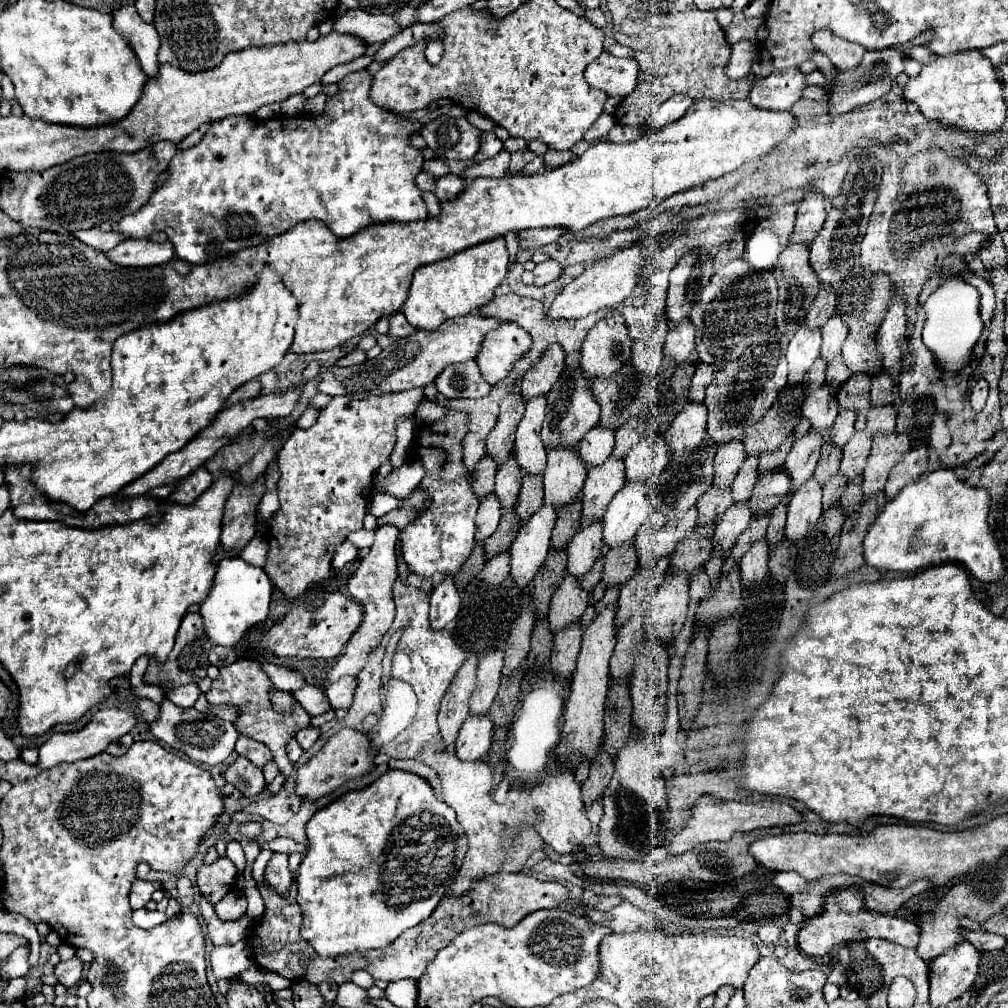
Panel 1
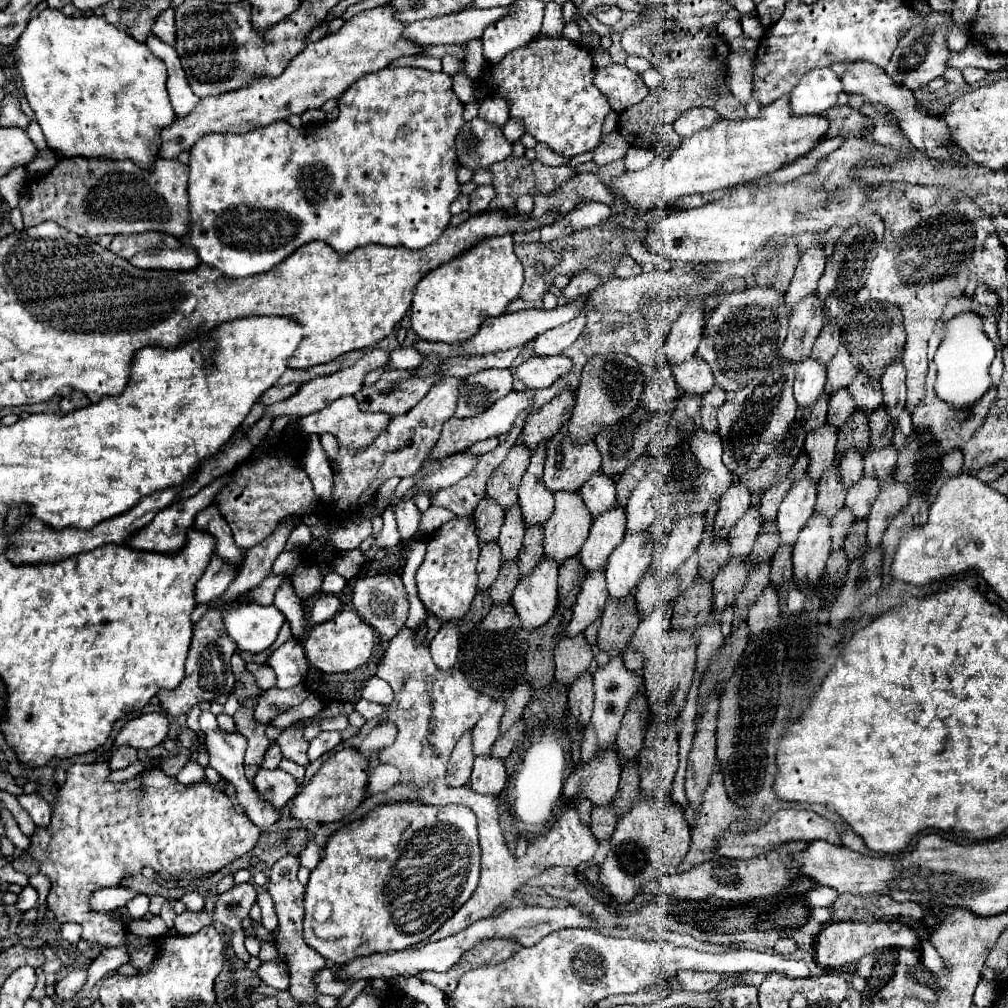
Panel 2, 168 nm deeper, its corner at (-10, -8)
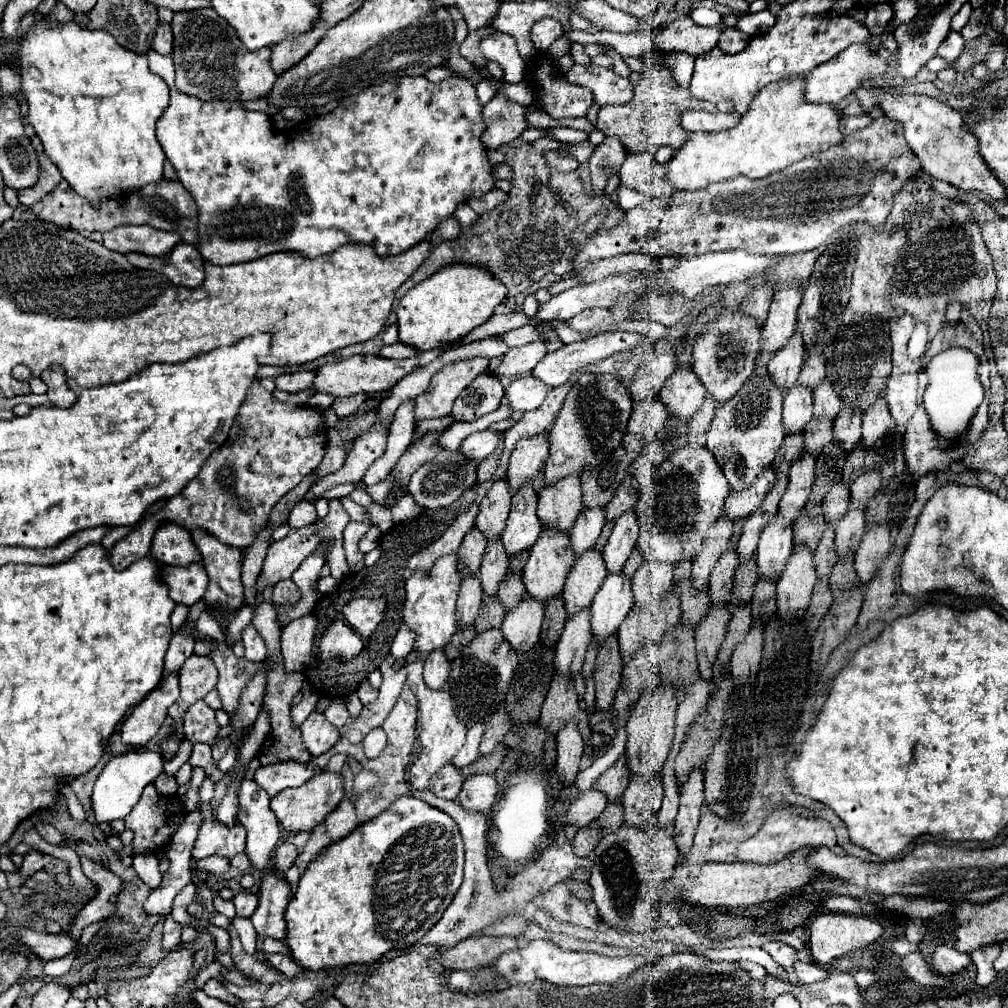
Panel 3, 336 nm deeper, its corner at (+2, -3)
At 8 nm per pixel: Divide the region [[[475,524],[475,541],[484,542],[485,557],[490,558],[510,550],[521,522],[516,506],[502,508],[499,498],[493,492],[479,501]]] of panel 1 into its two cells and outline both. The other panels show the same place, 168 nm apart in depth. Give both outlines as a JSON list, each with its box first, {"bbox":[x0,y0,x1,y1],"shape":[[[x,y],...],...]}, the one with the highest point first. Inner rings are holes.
[{"bbox":[475,492,501,542],"shape":[[[495,492],[489,493],[479,501],[475,524],[476,524],[476,542],[485,542],[487,538],[497,529],[497,524],[501,517],[501,502]]]},{"bbox":[484,506,520,558],"shape":[[[516,506],[502,508],[501,517],[497,529],[490,538],[484,542],[485,557],[490,558],[502,551],[510,550],[512,541],[520,529],[520,518],[516,511]]]}]

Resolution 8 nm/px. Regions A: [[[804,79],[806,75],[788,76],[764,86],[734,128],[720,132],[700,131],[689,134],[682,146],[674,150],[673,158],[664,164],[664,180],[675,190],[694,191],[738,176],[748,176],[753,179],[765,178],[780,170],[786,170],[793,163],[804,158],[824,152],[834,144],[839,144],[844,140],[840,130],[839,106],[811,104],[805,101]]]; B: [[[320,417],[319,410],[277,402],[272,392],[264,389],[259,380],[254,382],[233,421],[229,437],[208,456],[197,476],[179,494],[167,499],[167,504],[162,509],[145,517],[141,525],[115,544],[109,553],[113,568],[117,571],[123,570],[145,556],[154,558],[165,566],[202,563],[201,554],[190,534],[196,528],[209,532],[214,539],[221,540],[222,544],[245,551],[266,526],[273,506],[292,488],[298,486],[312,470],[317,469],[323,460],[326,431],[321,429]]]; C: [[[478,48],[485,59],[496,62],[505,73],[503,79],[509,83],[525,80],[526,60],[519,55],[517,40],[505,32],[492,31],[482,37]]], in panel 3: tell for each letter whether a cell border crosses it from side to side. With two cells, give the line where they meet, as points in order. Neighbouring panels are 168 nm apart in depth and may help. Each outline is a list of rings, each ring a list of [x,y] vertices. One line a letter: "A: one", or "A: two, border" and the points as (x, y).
A: one
B: two, border (189, 531), (172, 520), (160, 522), (152, 534), (149, 555)
C: one

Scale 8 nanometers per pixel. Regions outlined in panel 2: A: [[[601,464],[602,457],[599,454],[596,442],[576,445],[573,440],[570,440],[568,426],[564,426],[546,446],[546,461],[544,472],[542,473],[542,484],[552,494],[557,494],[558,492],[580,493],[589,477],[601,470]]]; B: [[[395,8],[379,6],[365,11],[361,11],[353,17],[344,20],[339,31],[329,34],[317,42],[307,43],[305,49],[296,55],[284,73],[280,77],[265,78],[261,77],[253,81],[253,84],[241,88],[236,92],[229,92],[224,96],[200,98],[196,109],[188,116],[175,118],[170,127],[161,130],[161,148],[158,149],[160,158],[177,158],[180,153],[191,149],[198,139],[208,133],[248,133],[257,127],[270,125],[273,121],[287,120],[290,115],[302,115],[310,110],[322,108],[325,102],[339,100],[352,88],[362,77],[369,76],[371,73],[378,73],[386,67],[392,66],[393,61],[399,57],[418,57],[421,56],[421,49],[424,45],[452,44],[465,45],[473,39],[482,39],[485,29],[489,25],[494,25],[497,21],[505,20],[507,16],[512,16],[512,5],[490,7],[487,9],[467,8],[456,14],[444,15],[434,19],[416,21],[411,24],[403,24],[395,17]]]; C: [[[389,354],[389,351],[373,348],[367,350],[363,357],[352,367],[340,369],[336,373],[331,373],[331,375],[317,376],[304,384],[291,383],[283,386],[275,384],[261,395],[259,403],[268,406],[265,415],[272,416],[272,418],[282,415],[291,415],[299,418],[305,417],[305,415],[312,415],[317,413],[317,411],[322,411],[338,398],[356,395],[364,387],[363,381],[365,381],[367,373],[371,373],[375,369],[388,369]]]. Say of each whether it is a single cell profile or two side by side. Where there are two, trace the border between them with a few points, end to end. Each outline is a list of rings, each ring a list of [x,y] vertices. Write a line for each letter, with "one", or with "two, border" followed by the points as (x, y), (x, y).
A: one
B: two, border (406, 24), (403, 32), (409, 38), (422, 45)
C: two, border (301, 384), (293, 394), (268, 406)

